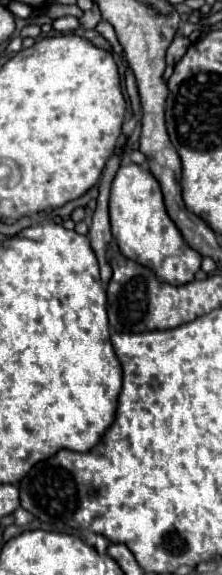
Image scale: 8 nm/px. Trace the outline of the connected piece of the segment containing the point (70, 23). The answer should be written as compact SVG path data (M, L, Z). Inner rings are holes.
M60 17L60 19L56 19L52 23L52 27L56 31L60 31L60 33L70 33L70 31L74 31L74 29L80 27L80 21L76 17Z

